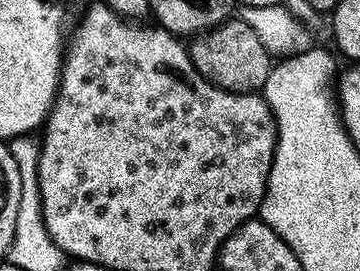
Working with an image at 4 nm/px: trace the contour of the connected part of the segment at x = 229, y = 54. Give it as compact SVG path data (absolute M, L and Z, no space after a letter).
M241 19L224 21L214 29L197 34L189 42L188 52L198 74L229 93L258 93L270 74L271 53L260 43L260 35Z

